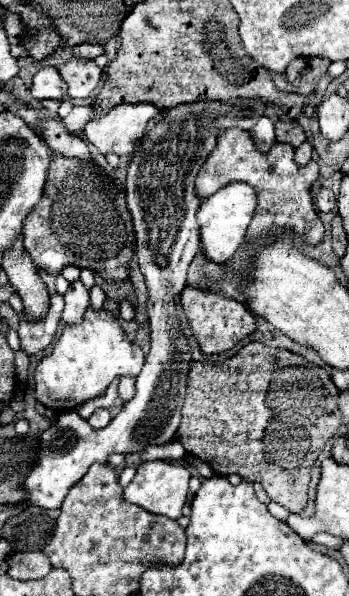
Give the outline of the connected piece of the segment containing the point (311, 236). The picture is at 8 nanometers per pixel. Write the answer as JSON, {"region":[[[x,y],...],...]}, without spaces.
{"region":[[[232,128],[226,130],[224,136],[220,136],[216,152],[206,160],[204,168],[200,170],[200,176],[196,178],[196,194],[202,200],[206,200],[226,184],[234,180],[244,180],[258,194],[256,216],[246,234],[252,242],[268,240],[276,230],[288,228],[298,232],[306,242],[318,244],[324,240],[324,226],[318,218],[318,212],[310,196],[310,186],[316,182],[316,178],[318,178],[316,160],[310,160],[310,164],[304,168],[296,166],[294,148],[290,148],[288,144],[274,144],[272,152],[264,156],[260,150],[256,150],[246,130]]]}

